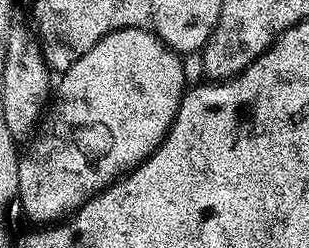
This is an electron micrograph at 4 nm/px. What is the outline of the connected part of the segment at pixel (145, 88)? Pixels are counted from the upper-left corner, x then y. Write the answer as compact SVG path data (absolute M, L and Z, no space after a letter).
M118 30L105 36L105 40L101 40L93 48L89 48L89 52L85 56L81 56L81 60L77 64L73 64L69 70L62 71L60 78L63 79L60 82L58 79L57 82L57 97L50 103L49 109L34 135L36 138L35 143L31 146L31 151L28 154L26 151L22 155L19 168L19 198L21 203L23 202L24 212L31 214L32 220L35 221L32 223L54 224L64 216L74 214L79 207L84 206L87 199L102 190L105 184L117 181L119 177L127 173L129 168L140 166L144 158L149 157L152 150L158 148L159 143L165 140L167 128L173 124L175 111L178 110L185 93L182 61L184 62L184 59L153 32L148 30Z

